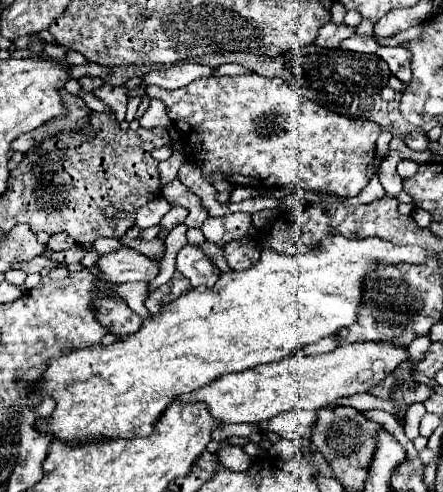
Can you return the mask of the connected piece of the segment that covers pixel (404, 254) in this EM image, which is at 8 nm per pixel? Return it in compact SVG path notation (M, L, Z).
M331 235L327 239L323 239L315 249L311 249L309 253L305 255L297 255L297 257L291 257L291 255L279 255L271 249L265 249L261 253L261 259L257 265L253 265L251 269L247 271L225 271L221 273L221 277L217 279L217 283L213 285L213 289L209 287L199 287L199 289L193 289L189 293L183 293L181 297L177 297L175 301L171 303L165 303L161 305L159 313L151 313L147 319L143 319L143 325L137 333L129 335L129 337L121 337L117 341L113 341L111 345L97 345L97 347L87 347L87 349L77 349L77 351L71 351L69 355L63 355L63 357L57 357L53 361L47 363L47 369L43 371L43 375L37 379L35 387L29 387L27 393L29 393L29 407L37 407L37 403L41 403L41 399L45 395L53 397L55 399L55 411L53 415L49 417L43 417L35 421L35 427L37 431L43 435L51 435L55 441L63 441L67 445L77 445L77 443L87 443L87 441L105 441L105 439L135 439L135 437L147 437L151 435L155 423L159 421L161 413L165 411L165 407L175 399L179 397L181 393L191 393L195 389L201 389L205 387L207 383L215 381L217 377L225 375L225 373L235 373L235 371L245 371L245 369L251 369L251 367L257 367L257 365L263 365L263 363L273 363L273 361L279 361L279 359L285 359L289 357L297 347L301 345L307 345L307 343L317 343L319 339L323 337L331 337L335 335L341 327L347 327L351 323L357 321L357 311L361 307L361 283L365 279L365 275L369 271L375 271L377 263L423 263L427 259L427 251L423 251L421 247L417 245L409 245L409 247L393 247L391 243L383 241L383 239L375 239L375 237L367 237L367 239L347 239L347 237L341 237L341 235Z

